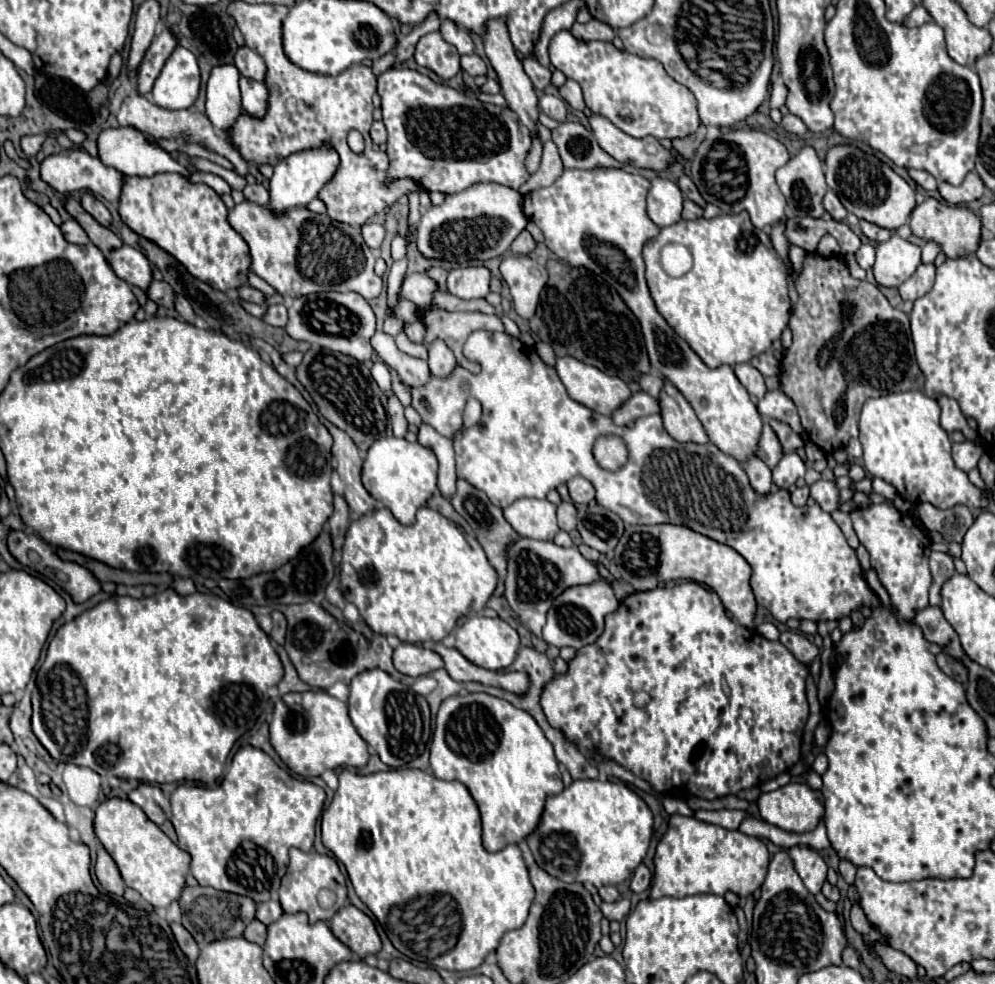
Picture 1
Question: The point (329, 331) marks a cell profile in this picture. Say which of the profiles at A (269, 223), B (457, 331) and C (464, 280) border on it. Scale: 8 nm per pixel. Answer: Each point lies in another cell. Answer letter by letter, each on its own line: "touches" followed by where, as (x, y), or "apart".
A: touches (332, 291)
B: apart
C: apart

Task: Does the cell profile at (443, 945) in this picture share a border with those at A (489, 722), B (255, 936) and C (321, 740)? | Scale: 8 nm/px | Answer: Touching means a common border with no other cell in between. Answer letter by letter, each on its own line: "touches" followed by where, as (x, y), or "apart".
A: touches (478, 811)
B: apart
C: touches (348, 767)

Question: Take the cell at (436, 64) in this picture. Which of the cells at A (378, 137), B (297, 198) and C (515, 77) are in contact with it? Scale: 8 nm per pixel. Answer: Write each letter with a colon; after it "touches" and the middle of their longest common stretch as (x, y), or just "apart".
A: apart
B: apart
C: apart

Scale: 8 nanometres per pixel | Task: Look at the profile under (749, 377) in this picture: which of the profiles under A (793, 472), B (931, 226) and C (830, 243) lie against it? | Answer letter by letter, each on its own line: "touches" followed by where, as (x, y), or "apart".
A: apart
B: apart
C: apart

